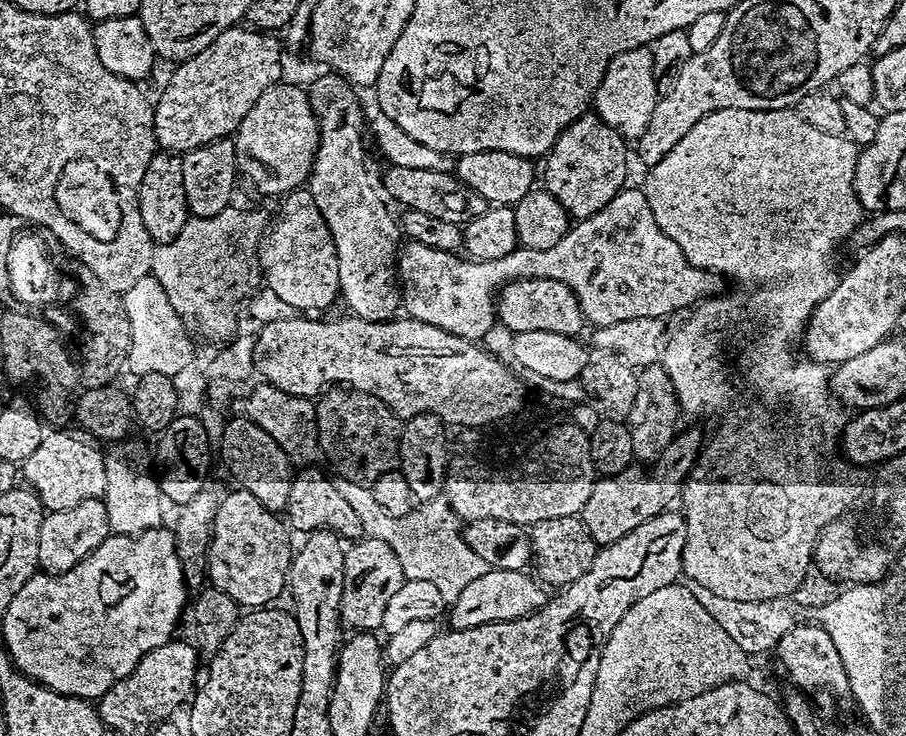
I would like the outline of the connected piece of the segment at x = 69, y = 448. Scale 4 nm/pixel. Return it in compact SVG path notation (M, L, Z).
M65 426L49 431L22 465L23 483L39 496L42 506L48 512L70 510L83 500L103 497L106 486L104 469L105 449L101 441L79 426Z

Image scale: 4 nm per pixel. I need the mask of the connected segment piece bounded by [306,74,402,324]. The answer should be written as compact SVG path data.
M339 74L324 75L328 76L318 77L313 82L312 88L307 89L308 101L320 127L320 145L306 187L314 198L314 206L318 206L334 238L338 254L340 296L348 303L347 311L363 320L381 324L384 320L393 319L402 308L398 283L398 245L402 240L402 232L401 229L400 232L396 229L396 220L388 213L388 208L384 205L385 197L377 181L376 184L372 181L372 176L368 173L368 164L364 161L364 108L356 97L357 89Z

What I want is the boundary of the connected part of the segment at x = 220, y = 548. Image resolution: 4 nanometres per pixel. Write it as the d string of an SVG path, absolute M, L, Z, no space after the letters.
M235 491L221 499L212 519L206 576L212 579L209 580L211 587L222 590L222 594L230 594L241 609L267 608L286 592L288 568L294 555L294 543L288 537L290 528L277 513L262 506L254 494Z

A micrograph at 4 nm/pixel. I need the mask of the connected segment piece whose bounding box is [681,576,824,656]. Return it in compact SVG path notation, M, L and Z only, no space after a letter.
M684 576L681 583L694 595L711 617L733 637L733 641L751 656L757 656L757 654L764 652L771 653L778 642L782 640L782 635L788 634L796 625L824 627L824 622L818 618L818 612L822 610L822 602L812 602L807 605L796 600L796 596L792 594L764 601L735 600L713 593L697 580L688 576Z

